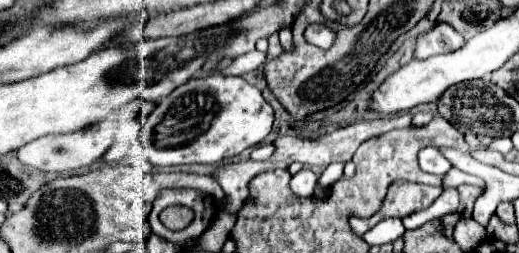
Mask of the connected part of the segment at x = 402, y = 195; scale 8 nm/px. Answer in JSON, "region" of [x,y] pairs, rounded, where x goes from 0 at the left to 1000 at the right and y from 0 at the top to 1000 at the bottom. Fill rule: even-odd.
{"region":[[[763,715],[763,723],[755,723],[748,739],[748,771],[744,771],[732,834],[724,834],[713,866],[678,858],[674,889],[690,929],[697,929],[736,866],[748,866],[748,858],[775,866],[775,858],[782,858],[782,850],[790,850],[798,834],[829,818],[850,759],[852,743],[829,739],[829,731]]]}

